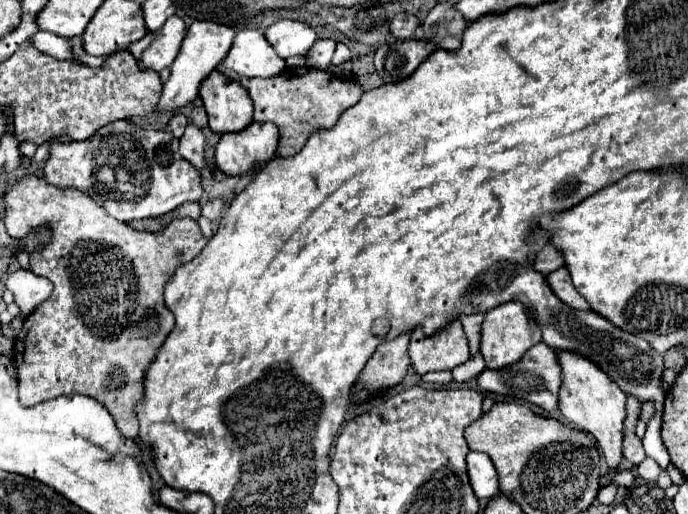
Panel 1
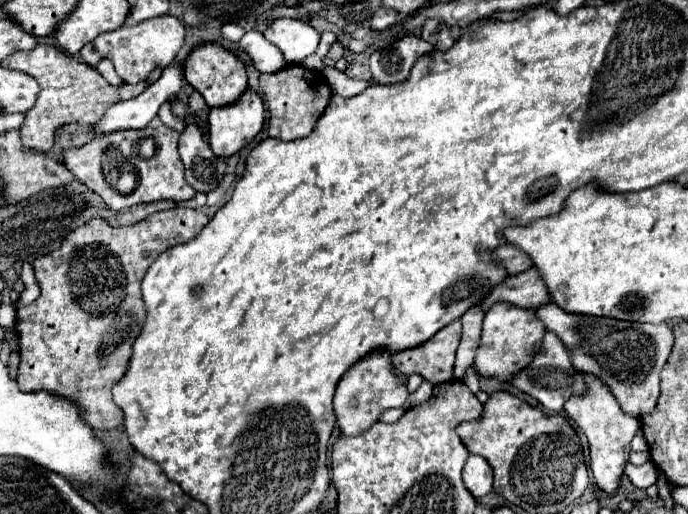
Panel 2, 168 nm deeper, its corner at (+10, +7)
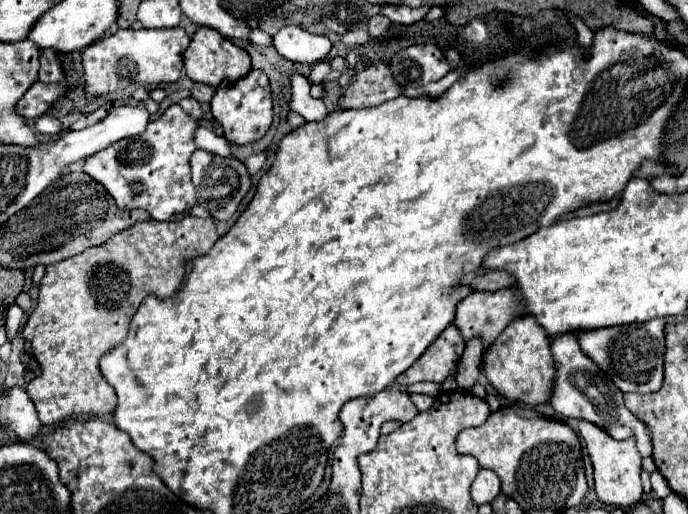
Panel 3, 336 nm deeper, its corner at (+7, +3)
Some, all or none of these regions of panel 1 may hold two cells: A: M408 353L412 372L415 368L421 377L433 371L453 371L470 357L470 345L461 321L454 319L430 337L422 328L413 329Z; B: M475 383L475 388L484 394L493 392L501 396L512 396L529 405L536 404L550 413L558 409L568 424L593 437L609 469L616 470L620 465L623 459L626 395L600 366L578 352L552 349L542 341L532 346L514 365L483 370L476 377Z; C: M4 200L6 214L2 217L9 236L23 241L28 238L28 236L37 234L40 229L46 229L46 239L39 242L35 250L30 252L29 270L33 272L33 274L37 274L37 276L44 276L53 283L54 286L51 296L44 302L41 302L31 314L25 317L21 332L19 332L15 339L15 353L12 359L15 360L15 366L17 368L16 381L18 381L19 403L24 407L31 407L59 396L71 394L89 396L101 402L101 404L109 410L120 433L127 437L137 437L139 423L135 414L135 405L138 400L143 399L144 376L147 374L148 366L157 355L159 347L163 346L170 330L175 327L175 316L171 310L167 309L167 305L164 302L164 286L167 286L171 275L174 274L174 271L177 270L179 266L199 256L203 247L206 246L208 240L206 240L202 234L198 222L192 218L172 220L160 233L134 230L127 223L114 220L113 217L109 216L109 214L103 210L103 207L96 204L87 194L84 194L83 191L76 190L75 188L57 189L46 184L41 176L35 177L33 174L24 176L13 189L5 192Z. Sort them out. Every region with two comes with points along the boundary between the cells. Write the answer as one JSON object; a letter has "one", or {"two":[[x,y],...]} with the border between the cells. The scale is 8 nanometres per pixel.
{"A":"one","B":{"two":[[554,349],[554,355],[557,358],[561,371],[561,384],[557,393],[558,408]]},"C":"one"}

